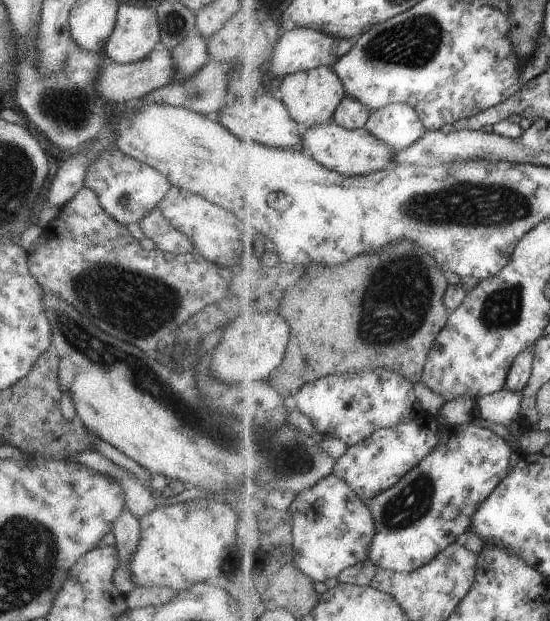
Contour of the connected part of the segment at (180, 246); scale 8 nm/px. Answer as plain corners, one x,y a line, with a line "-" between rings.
153,209
139,221
140,230
145,238
151,240
156,250
172,254
191,253
192,244
184,234
176,231

